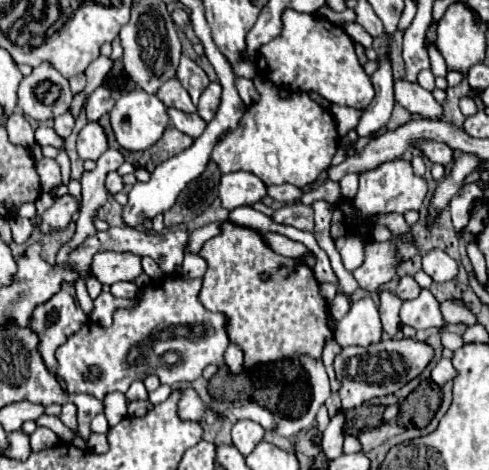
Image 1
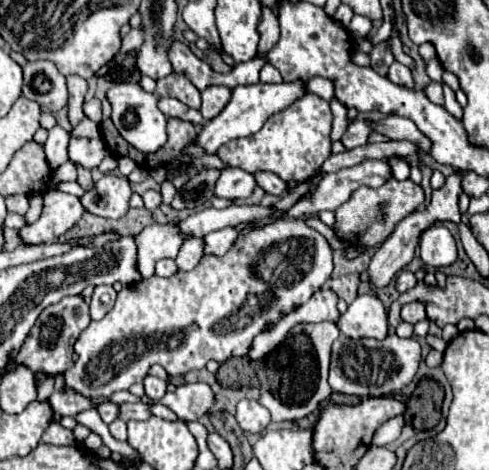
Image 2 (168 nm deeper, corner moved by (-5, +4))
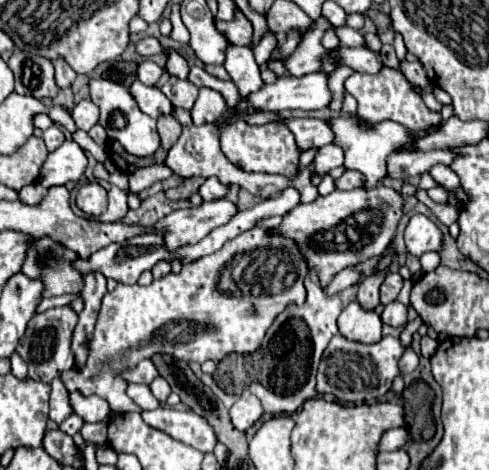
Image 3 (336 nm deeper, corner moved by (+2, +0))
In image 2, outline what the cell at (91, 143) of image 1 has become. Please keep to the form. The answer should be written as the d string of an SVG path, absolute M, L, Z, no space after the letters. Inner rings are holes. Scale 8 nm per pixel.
M71 137L71 141L69 141L69 159L75 165L81 165L85 169L97 167L105 155L107 155L107 145L101 137L99 139L83 139L83 137L75 139L75 137Z

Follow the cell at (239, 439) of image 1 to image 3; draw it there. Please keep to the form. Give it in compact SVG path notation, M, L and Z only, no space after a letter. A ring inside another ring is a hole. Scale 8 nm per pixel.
M244 391L240 399L230 409L230 419L238 431L248 431L260 417L262 417L262 405L260 401L250 393Z

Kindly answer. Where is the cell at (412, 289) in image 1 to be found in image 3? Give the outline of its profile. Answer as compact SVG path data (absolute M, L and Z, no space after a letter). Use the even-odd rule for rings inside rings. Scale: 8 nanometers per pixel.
M388 273L382 287L380 287L380 301L386 305L386 303L392 303L398 293L402 289L402 277L400 273Z

